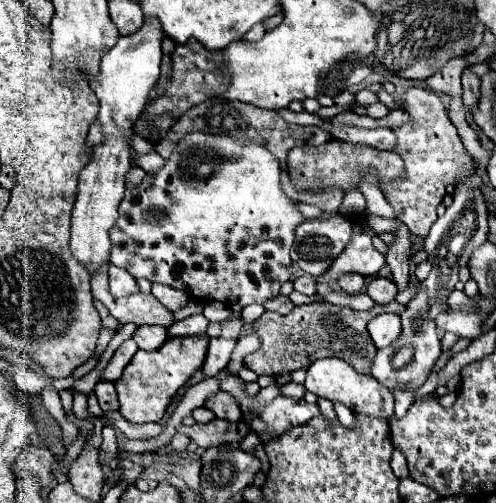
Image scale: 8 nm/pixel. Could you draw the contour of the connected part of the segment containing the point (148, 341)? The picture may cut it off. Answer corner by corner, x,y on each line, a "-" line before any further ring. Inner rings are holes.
137,326
133,340
137,342
137,346
141,350
153,352
167,340
167,330
159,328
159,326

